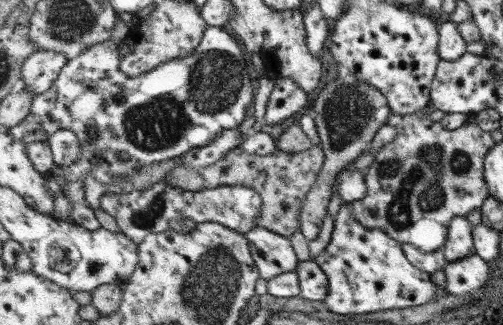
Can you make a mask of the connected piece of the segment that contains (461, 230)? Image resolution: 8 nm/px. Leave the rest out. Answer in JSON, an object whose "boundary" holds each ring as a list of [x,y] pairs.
{"boundary":[[[459,215],[451,221],[449,239],[446,240],[442,248],[448,263],[476,254],[473,229],[474,227],[467,216]]]}

